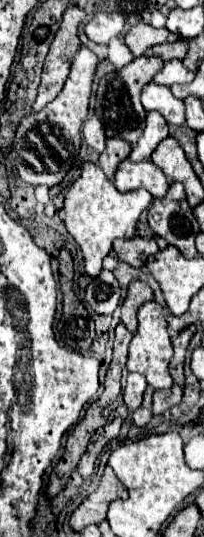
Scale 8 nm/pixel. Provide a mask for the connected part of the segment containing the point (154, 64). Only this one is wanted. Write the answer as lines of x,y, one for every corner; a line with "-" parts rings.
137,57
129,65
125,65
119,71
113,71
111,75
103,77
97,87
97,103
95,103
95,115
101,119
107,137
121,137
129,141
131,145
137,143
141,137
141,131
145,127
145,109
141,105
141,91
147,83
153,81
157,71
161,71
163,59
159,57

